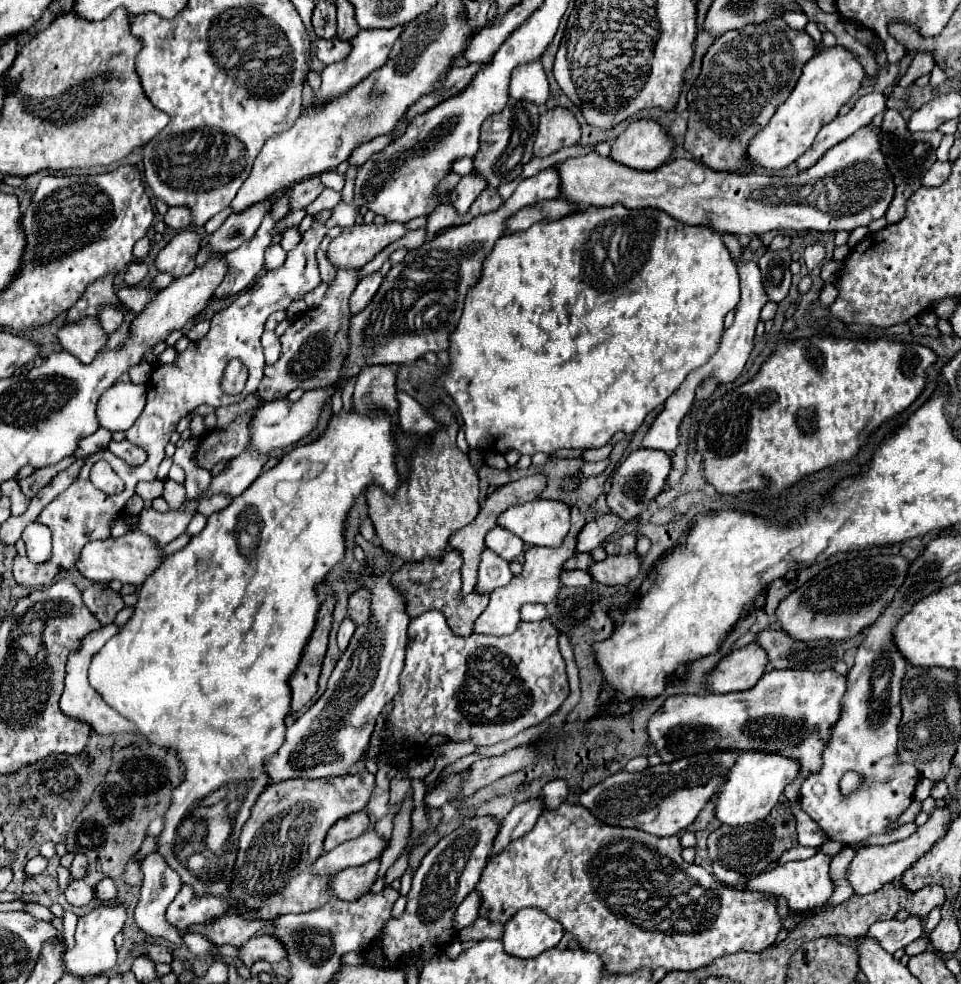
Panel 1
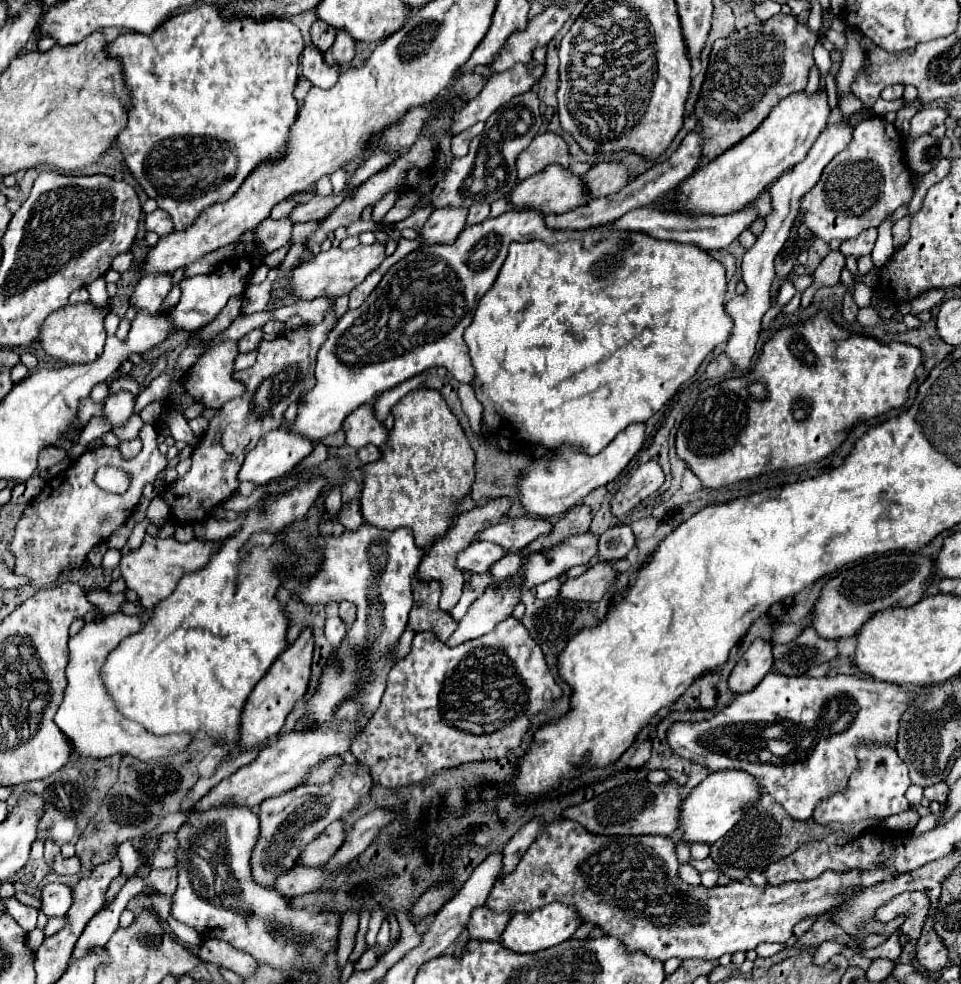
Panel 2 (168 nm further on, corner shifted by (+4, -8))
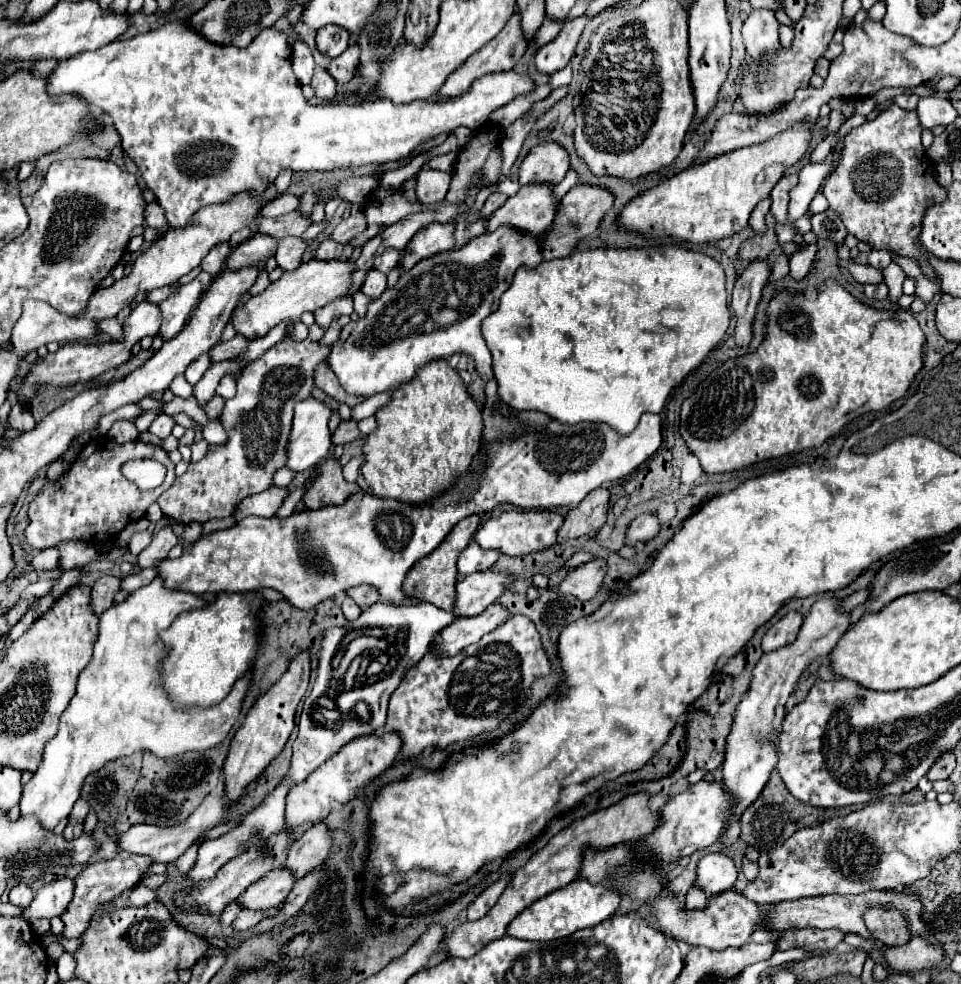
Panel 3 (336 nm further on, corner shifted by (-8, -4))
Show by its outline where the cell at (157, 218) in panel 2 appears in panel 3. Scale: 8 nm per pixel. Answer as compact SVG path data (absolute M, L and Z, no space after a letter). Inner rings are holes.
M148 203L148 205L146 205L144 219L146 219L146 225L148 225L148 227L154 227L154 229L158 229L158 227L168 227L168 225L166 225L166 217L164 217L164 213L162 213L162 207L160 207L158 203Z

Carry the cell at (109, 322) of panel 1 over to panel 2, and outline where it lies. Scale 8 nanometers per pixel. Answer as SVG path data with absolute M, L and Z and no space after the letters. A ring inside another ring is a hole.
M100 277L98 281L94 281L94 285L88 285L86 289L88 289L88 293L90 293L92 305L98 307L98 309L102 309L102 311L106 311L106 309L108 309L108 293L106 293L106 283L104 283L104 279Z

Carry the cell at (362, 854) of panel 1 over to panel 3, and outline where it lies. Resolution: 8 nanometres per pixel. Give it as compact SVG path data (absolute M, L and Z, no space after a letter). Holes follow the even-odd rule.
M274 869L274 873L266 873L262 881L250 885L236 901L240 903L242 909L264 911L280 905L290 893L292 885L294 885L294 877L290 877L286 869Z

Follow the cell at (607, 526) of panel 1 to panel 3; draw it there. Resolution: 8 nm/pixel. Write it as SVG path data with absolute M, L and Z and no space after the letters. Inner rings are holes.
M488 569L486 573L472 573L464 581L458 581L452 609L454 617L476 617L502 595L510 579L512 575Z

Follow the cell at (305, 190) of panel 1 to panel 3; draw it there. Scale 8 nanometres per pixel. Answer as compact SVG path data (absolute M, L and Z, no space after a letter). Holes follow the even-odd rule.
M254 233L250 239L246 239L236 249L230 251L230 255L226 259L226 267L240 269L246 265L258 265L268 259L268 255L276 247L276 243L278 241L274 237L260 237L258 233Z

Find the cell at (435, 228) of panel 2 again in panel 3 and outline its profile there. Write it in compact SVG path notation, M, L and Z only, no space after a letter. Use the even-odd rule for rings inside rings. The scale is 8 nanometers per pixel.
M430 223L422 227L406 245L404 255L400 259L400 275L408 273L418 261L428 259L436 253L450 251L454 247L454 225L452 223Z

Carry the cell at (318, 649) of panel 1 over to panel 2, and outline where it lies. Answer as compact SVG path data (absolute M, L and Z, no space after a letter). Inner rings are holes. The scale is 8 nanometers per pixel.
M304 627L298 639L274 661L274 665L268 669L262 681L254 687L254 693L250 693L242 713L242 747L250 749L254 745L264 743L272 735L278 735L286 717L292 713L296 701L308 693L312 651L314 651L314 633L312 627Z

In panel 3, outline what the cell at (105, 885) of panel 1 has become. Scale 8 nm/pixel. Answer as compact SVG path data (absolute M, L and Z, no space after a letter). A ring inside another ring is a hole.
M118 853L114 859L106 859L106 861L96 861L90 863L82 869L82 873L74 879L74 897L66 909L66 913L62 915L62 921L66 925L64 929L64 937L66 939L74 939L80 937L82 931L86 929L86 925L90 923L90 917L94 915L94 909L98 903L102 901L112 901L114 897L118 897L122 891L136 887L146 869L152 865L154 861L150 857L130 857L130 853Z

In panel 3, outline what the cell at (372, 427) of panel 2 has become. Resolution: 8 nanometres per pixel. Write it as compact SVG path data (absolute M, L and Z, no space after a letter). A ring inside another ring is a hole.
M342 421L338 425L338 429L332 433L332 445L344 445L344 443L350 443L354 439L360 437L360 431L358 431L358 423L356 421Z

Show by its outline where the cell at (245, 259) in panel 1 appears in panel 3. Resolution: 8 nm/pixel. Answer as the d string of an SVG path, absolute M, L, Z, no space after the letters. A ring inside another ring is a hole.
M202 271L192 283L182 285L176 295L170 295L162 303L158 303L158 307L162 311L162 325L160 325L158 335L162 339L172 339L180 333L180 329L186 325L190 313L198 305L200 295L204 293L204 289L208 289L210 283L212 283L210 275L206 271Z

